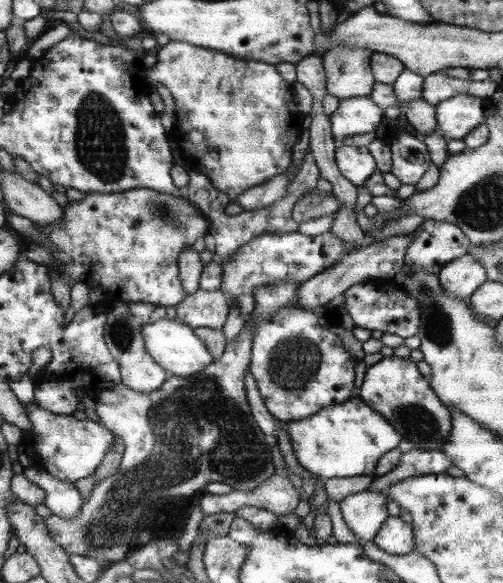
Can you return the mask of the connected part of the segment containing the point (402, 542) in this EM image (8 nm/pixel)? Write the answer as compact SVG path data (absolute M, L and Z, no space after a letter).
M390 516L372 540L373 546L378 546L388 554L404 554L413 551L413 528L399 516Z

